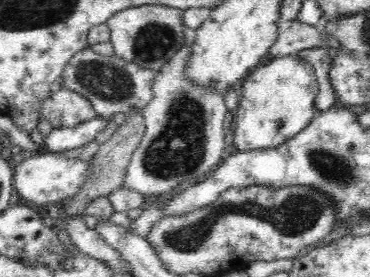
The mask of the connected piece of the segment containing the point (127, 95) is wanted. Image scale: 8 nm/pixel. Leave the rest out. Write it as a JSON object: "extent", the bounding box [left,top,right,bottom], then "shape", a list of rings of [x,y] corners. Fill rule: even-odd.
{"extent":[62,48,158,120],"shape":[[[84,48],[70,58],[62,73],[66,88],[84,96],[98,116],[112,120],[116,113],[130,113],[142,110],[153,98],[152,82],[158,69],[146,69],[136,63],[130,63],[122,57],[98,54],[92,48]]]}

